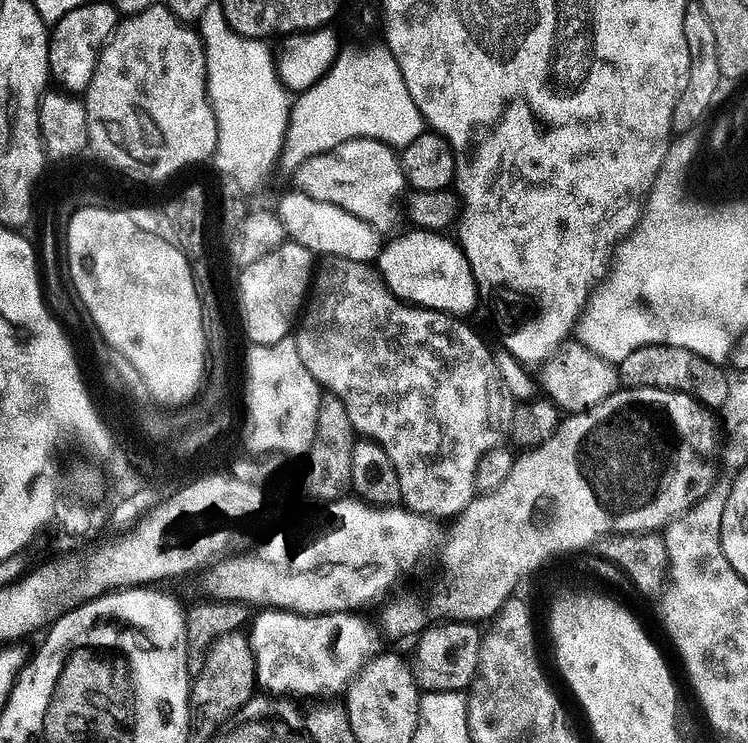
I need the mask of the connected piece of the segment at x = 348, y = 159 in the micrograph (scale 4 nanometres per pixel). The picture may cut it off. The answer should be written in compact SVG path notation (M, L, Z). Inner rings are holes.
M350 141L328 153L310 158L298 168L294 181L295 187L314 202L341 207L354 218L369 223L381 234L388 234L399 222L400 216L402 220L402 201L406 196L408 179L404 177L397 149L382 141Z

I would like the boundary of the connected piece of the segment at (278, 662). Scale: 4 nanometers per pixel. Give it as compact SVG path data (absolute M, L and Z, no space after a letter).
M264 610L257 616L250 624L257 681L265 693L276 698L343 697L365 666L385 651L381 629L360 614L302 616L299 612Z

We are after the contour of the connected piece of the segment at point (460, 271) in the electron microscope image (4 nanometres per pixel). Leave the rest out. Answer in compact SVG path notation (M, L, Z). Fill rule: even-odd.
M427 233L424 238L421 244L396 240L387 245L378 261L385 286L414 308L433 308L448 316L468 318L476 303L482 300L468 256L455 239L447 240L447 235Z

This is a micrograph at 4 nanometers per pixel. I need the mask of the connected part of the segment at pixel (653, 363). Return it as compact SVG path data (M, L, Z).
M643 348L634 350L630 358L618 365L621 385L629 388L657 388L666 392L677 392L697 400L703 408L723 410L726 398L730 398L732 380L718 364L711 364L700 356L680 348Z

